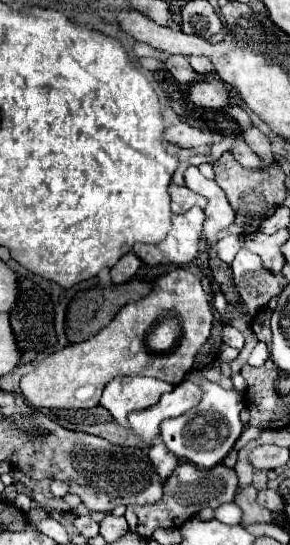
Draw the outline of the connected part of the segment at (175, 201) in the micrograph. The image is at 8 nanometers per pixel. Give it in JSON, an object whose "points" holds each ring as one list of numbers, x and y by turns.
{"points":[[171,184,169,186,169,194,171,194,171,210,173,210,173,214,183,214,183,212,187,212,193,206,205,208,205,204,207,204,207,200,201,194,193,194,185,186]]}

